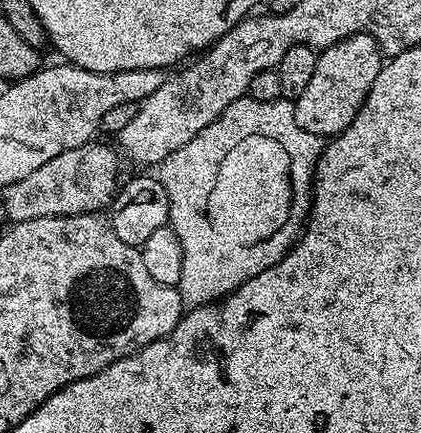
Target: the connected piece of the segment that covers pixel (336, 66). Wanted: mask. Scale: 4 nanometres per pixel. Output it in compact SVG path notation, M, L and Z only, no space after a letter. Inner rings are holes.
M356 33L317 54L315 71L303 95L295 99L293 118L303 131L322 139L332 139L342 133L363 107L383 64L383 54L377 41L366 33Z

